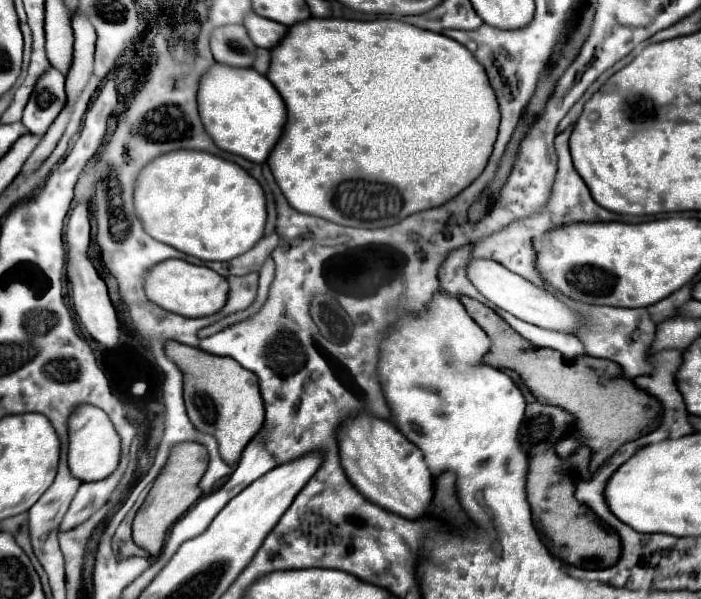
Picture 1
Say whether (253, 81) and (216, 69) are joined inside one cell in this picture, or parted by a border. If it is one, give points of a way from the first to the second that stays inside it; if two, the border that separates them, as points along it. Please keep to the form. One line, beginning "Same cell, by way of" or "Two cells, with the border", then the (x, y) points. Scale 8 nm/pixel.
Same cell, by way of (235, 79)

